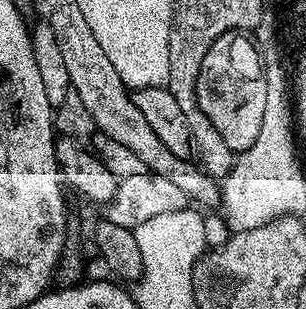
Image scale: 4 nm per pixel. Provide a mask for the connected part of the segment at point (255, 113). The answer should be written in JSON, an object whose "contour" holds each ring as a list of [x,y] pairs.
{"contour":[[[227,31],[210,45],[210,53],[202,61],[200,80],[196,86],[199,110],[211,123],[211,130],[224,138],[233,153],[243,153],[257,140],[266,104],[264,60],[258,47],[242,31]]]}

